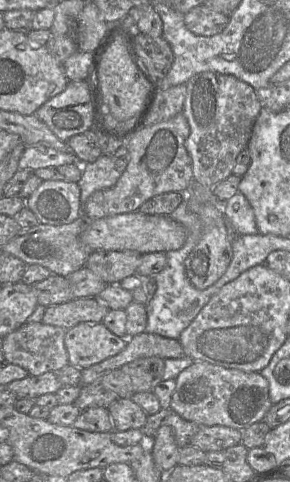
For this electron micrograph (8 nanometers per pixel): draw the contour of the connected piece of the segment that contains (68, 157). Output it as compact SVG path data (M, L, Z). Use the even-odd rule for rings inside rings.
M29 145L19 160L19 169L36 170L75 162L78 160L71 151L58 151L52 147L44 149L40 146Z

